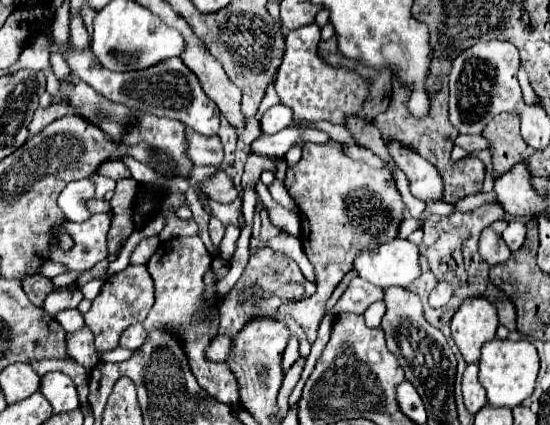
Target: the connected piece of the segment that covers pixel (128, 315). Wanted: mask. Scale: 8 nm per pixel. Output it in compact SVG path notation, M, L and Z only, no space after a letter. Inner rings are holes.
M127 266L123 272L115 274L105 282L101 294L93 300L91 310L83 316L87 328L95 334L97 356L115 350L123 330L135 322L143 322L153 306L153 280L145 266Z

